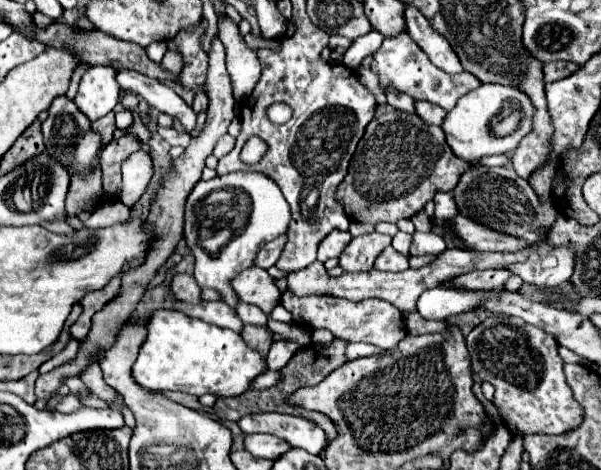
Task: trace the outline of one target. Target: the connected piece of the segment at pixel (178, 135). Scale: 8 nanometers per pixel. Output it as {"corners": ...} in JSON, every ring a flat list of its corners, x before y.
{"corners":[[158,128,158,134,170,144,170,146,182,146,186,148,190,144,190,134,188,132,178,132,174,128]]}

